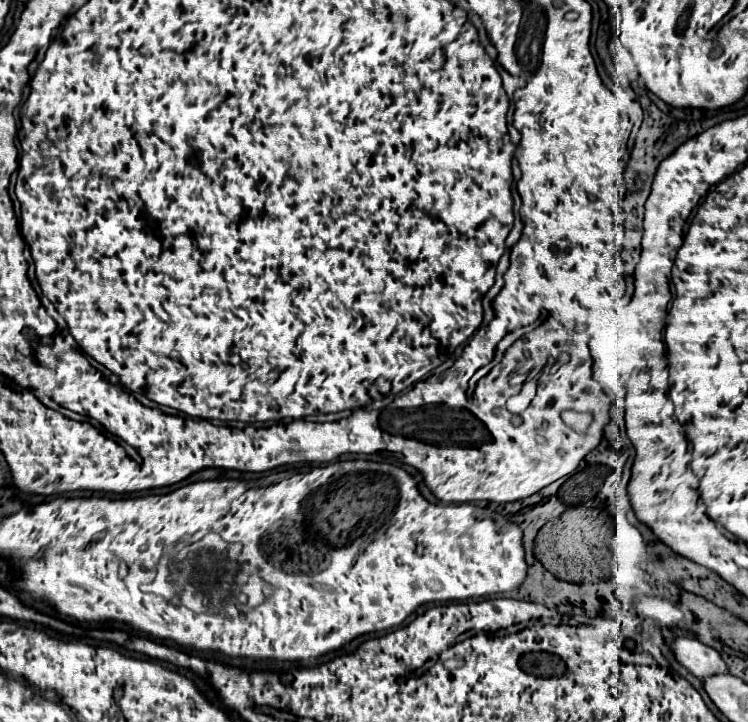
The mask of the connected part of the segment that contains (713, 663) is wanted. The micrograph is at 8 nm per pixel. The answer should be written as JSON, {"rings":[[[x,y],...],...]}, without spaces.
{"rings":[[[683,637],[683,639],[677,639],[671,647],[675,651],[677,661],[683,667],[687,667],[697,679],[707,679],[713,675],[729,673],[729,667],[721,659],[721,655],[713,647],[697,641],[697,639]]]}

